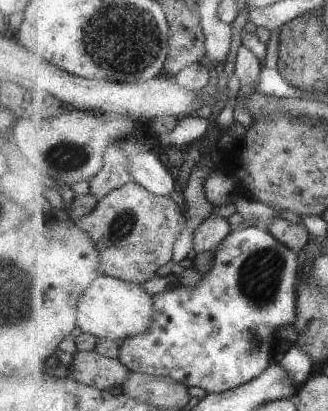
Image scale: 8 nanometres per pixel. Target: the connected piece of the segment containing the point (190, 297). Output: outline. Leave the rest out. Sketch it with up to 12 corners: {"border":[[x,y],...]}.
{"border":[[252,226],[155,295],[130,371],[245,386],[296,324],[302,254]]}

